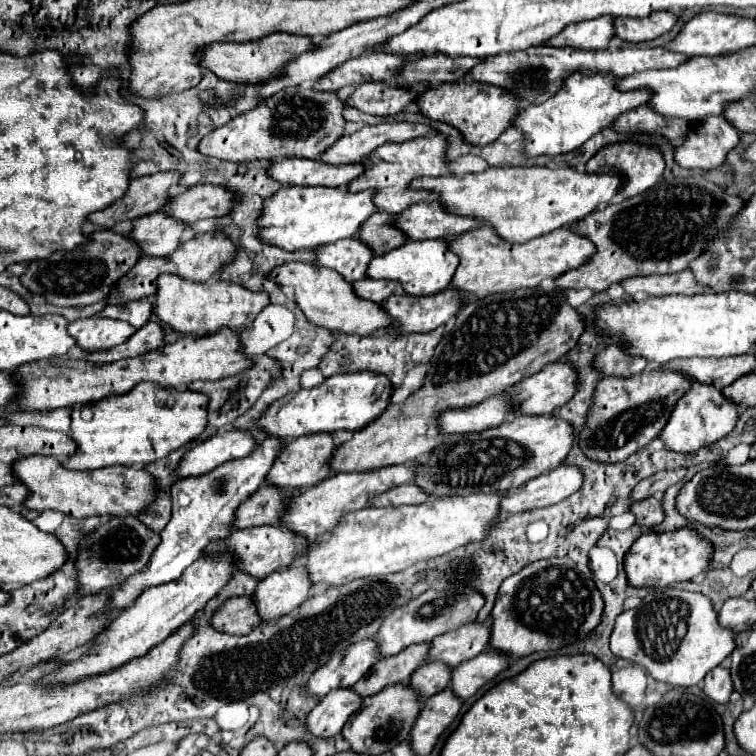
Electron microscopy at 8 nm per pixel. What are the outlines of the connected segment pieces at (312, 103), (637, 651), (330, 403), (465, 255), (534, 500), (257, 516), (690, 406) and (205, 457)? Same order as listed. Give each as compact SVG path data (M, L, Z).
M289 87L277 95L261 101L255 109L229 119L223 127L211 131L201 139L197 151L207 157L227 161L275 161L285 157L319 159L329 149L345 127L343 101L335 93L317 93L313 89Z
M675 587L653 589L641 599L637 609L623 611L611 633L611 651L647 669L653 679L673 687L699 685L703 677L717 667L735 649L735 633L719 625L711 599L703 593L691 593Z
M361 371L361 375L333 375L313 389L301 389L271 403L259 417L257 427L269 437L285 441L309 433L359 431L387 409L391 391L391 383L385 375L373 375L369 371Z
M475 227L467 233L457 235L455 239L449 239L449 251L459 257L459 265L451 285L461 291L463 301L467 303L469 295L483 299L487 295L503 291L537 287L543 279L557 279L565 271L585 263L585 259L593 255L595 247L593 243L589 243L589 239L573 235L573 231L569 229L545 233L531 239L529 243L501 243L501 239L497 239L497 235L489 231L489 227Z
M559 465L553 471L547 471L545 475L531 479L529 483L521 485L519 489L509 491L501 499L501 511L499 515L511 515L521 511L531 511L537 507L549 507L559 503L561 499L569 497L571 493L579 491L581 487L581 471L575 467Z
M261 485L255 495L247 497L235 511L235 521L233 527L235 529L247 529L247 527L257 527L257 525L277 525L277 507L281 507L281 499L287 499L289 495L297 495L297 491L293 493L283 493L277 487L271 485Z
M693 383L691 389L677 401L677 407L673 407L673 415L669 415L669 423L659 433L659 439L663 441L667 451L695 453L697 449L707 447L717 439L725 437L727 433L731 433L737 419L739 419L737 405L725 403L725 399L721 399L721 391L705 383L701 385Z
M219 431L215 437L185 453L173 475L177 481L205 475L227 461L247 457L253 447L255 441L245 431Z

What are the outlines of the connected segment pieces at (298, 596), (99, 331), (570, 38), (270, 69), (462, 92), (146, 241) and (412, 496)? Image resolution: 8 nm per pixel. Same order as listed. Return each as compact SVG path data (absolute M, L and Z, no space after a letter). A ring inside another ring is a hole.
M293 567L293 571L283 569L261 579L251 599L261 623L269 623L295 611L309 597L309 589L301 567Z
M89 317L73 321L67 331L83 351L93 353L93 351L107 351L125 343L125 339L133 335L135 327L115 319Z
M601 17L585 23L573 23L555 37L547 39L545 45L599 51L599 49L607 49L611 37L613 37L613 19Z
M271 33L267 37L261 37L257 41L247 41L247 43L219 43L219 41L211 43L209 47L203 47L197 53L197 59L201 59L199 61L201 67L209 69L223 81L265 83L265 79L273 79L273 75L281 71L281 67L285 67L289 59L295 59L297 55L309 51L309 47L313 47L313 41L309 37L291 35L291 33Z
M443 83L437 87L425 87L417 95L419 113L431 121L441 121L453 125L467 143L471 145L487 145L493 143L507 127L513 113L517 113L517 99L513 99L507 91L499 87L489 87L485 83Z
M151 213L133 221L129 239L133 239L143 255L163 257L179 247L179 237L187 229L181 221L165 213Z
M403 483L399 487L393 487L389 491L383 491L383 495L375 495L369 499L369 507L391 507L391 505L421 505L429 499L425 491L421 491L413 483Z

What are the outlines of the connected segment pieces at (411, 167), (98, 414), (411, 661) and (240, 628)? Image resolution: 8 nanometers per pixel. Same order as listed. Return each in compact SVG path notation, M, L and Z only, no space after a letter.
M435 135L435 137L417 137L405 143L383 143L381 147L377 147L371 155L367 155L365 159L361 159L365 171L353 179L347 185L347 191L365 191L365 189L373 189L373 203L379 211L385 213L401 213L407 207L411 207L413 203L419 203L423 199L429 199L433 195L425 195L425 191L415 191L409 187L409 183L417 177L423 175L449 175L447 169L447 161L445 161L445 147L447 141L443 135Z
M145 381L125 395L109 395L91 405L77 405L71 413L71 439L77 443L77 451L63 465L67 469L101 469L109 465L145 468L203 433L207 401L207 395L197 391L163 389Z
M417 643L411 645L407 649L403 649L401 653L393 655L393 657L383 657L371 671L369 675L365 675L363 679L357 681L357 685L353 687L359 695L367 697L373 693L379 693L381 689L385 689L387 685L393 683L405 683L409 681L411 673L425 663L425 659L429 657L429 643Z
M229 597L211 617L211 627L221 633L249 633L257 625L257 615L249 607L249 597Z

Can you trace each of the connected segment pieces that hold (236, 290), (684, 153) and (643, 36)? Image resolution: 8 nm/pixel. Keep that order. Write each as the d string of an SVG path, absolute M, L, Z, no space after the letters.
M159 275L157 277L157 293L155 293L155 315L179 333L215 333L223 327L233 331L245 331L249 323L261 313L263 307L269 305L269 295L263 291L253 293L245 291L245 287L237 283L225 281L209 281L209 283L189 283L185 279L177 279L177 275Z
M709 117L689 125L685 139L673 157L685 169L713 169L725 163L727 153L737 147L739 133L723 117Z
M655 11L645 19L615 19L615 35L627 43L641 43L667 33L677 23L677 15Z

